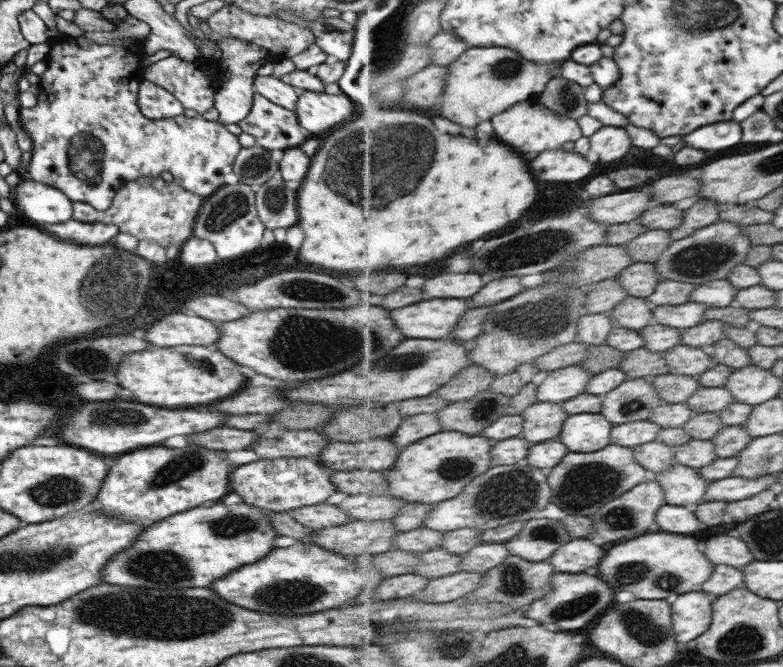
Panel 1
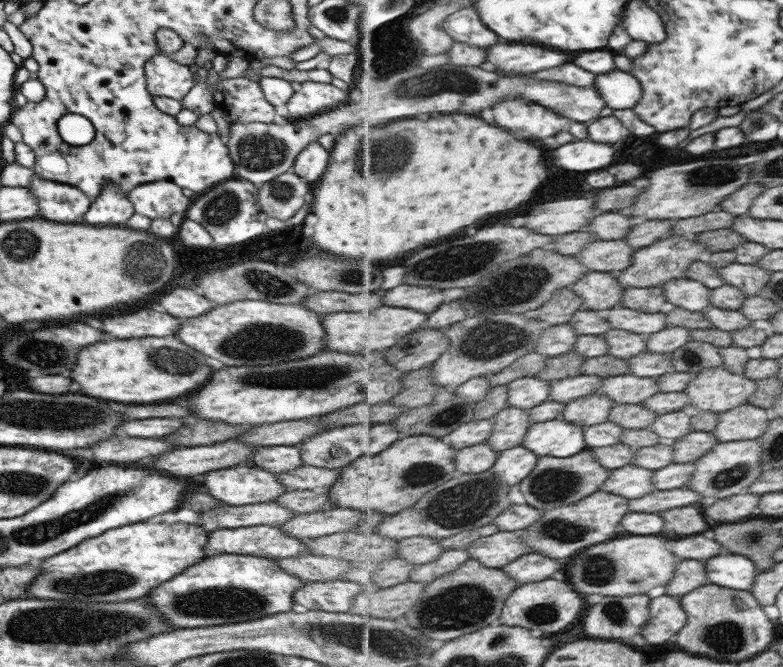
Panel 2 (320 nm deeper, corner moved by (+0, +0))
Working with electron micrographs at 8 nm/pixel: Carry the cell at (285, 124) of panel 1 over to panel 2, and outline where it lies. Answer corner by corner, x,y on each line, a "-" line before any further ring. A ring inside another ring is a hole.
247,77
221,80
212,97
214,108
221,111
228,123
271,123
275,116
274,106
263,98
258,82

